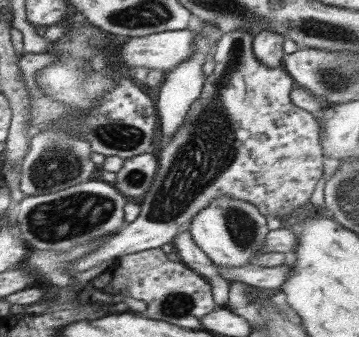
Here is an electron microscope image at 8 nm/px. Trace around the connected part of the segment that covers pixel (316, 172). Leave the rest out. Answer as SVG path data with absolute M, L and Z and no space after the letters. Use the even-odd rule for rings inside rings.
M236 30L235 32L227 32L222 35L221 40L219 40L213 52L216 67L213 74L207 76L202 95L192 104L189 118L185 118L187 122L176 132L176 135L173 135L166 143L162 143L163 146L160 150L159 160L160 167L153 184L148 188L141 202L139 202L141 211L138 217L134 221L126 224L117 234L113 235L109 242L102 244L100 248L94 250L91 254L88 254L88 256L74 260L74 266L70 266L68 272L70 270L85 272L85 270L89 270L89 268L93 268L93 266L97 266L97 264L101 264L101 262L110 260L113 263L126 254L138 253L142 250L151 250L161 248L161 246L165 246L165 244L172 244L182 232L189 231L192 228L193 219L220 196L230 196L237 200L245 200L254 204L265 216L275 216L279 219L291 216L295 210L299 210L299 206L305 208L305 206L311 202L311 196L313 196L313 192L315 192L315 188L317 188L317 184L319 184L319 178L325 178L327 176L326 168L329 165L324 155L324 146L321 146L319 139L320 124L311 112L293 104L292 92L297 87L297 84L288 71L283 67L269 68L256 57L254 50L255 37L256 35L248 30Z

